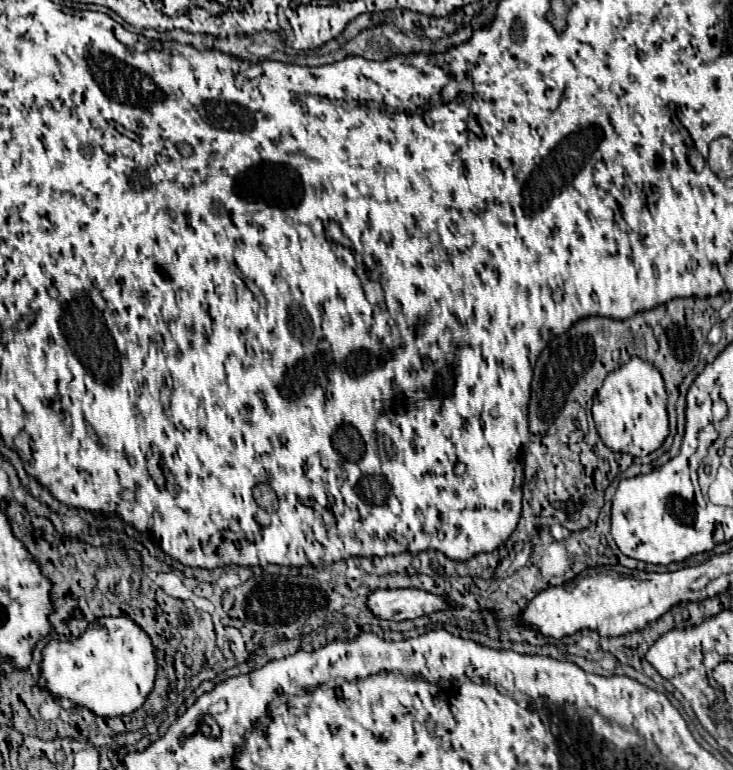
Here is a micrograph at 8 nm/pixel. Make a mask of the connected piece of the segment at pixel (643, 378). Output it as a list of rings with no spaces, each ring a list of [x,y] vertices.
[[[632,357],[628,363],[608,373],[604,385],[596,393],[592,415],[600,439],[612,451],[630,453],[634,457],[650,455],[670,435],[666,401],[668,395],[660,371],[652,363],[640,357]]]

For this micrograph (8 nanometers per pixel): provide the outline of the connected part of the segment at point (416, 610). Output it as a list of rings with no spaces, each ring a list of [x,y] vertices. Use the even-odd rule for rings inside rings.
[[[376,589],[368,595],[368,609],[376,619],[406,621],[448,607],[446,599],[420,589]]]

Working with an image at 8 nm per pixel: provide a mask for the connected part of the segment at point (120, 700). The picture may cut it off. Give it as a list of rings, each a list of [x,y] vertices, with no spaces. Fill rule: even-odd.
[[[102,617],[78,639],[52,639],[42,649],[36,685],[58,699],[70,699],[100,717],[130,715],[142,707],[154,687],[156,659],[150,637],[128,617]]]

